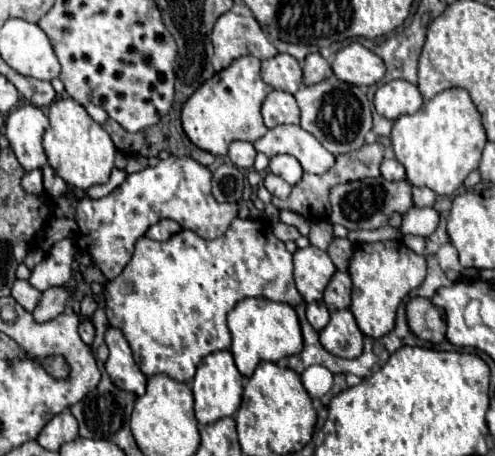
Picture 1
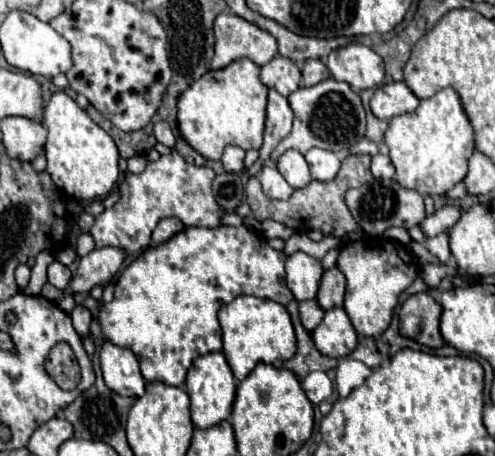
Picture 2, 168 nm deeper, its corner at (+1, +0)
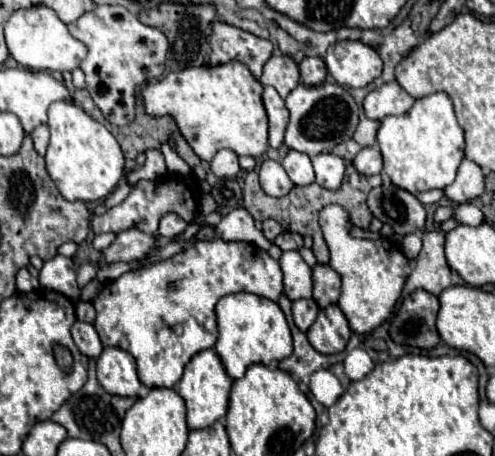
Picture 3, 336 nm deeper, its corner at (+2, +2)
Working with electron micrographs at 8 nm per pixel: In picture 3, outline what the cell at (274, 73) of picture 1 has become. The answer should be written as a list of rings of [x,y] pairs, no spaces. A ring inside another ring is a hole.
[[[272,55],[264,65],[260,83],[274,87],[280,97],[286,97],[300,83],[298,65],[288,55]]]

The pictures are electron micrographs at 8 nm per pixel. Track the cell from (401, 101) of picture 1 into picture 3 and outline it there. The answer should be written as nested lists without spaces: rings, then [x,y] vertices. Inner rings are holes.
[[[384,83],[370,91],[364,99],[364,113],[368,119],[382,121],[388,115],[402,115],[412,107],[414,99],[396,83]]]

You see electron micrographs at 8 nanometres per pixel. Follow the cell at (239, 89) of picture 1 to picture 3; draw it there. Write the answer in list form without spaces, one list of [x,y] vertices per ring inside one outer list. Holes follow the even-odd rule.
[[[238,61],[216,67],[202,65],[170,71],[142,89],[142,101],[146,115],[170,115],[182,137],[204,161],[210,161],[220,149],[230,149],[236,155],[248,155],[254,159],[268,149],[268,121],[262,105],[262,85]]]

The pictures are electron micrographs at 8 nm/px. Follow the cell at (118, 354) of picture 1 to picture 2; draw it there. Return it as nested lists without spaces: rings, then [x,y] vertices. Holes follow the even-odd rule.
[[[105,341],[99,358],[105,383],[111,391],[123,397],[141,397],[145,393],[145,379],[131,349],[117,347],[111,341]]]

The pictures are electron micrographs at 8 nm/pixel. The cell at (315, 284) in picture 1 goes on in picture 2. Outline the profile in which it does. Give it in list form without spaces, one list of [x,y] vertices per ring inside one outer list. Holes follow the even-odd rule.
[[[297,251],[287,257],[285,273],[287,273],[287,287],[291,289],[295,299],[305,301],[305,299],[315,299],[325,269],[319,259],[303,251]]]

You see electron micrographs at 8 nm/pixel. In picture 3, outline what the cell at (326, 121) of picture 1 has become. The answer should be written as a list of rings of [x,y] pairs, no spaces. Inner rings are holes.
[[[300,83],[286,97],[286,109],[290,111],[290,123],[286,129],[284,145],[288,149],[302,151],[310,157],[318,153],[328,153],[334,145],[348,141],[358,125],[358,107],[352,95],[344,87],[332,83],[322,83],[316,87],[308,87]]]

